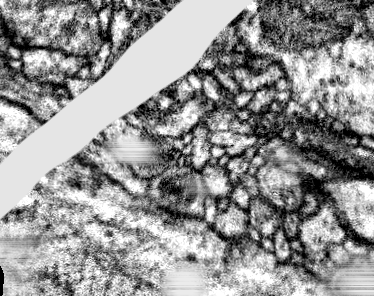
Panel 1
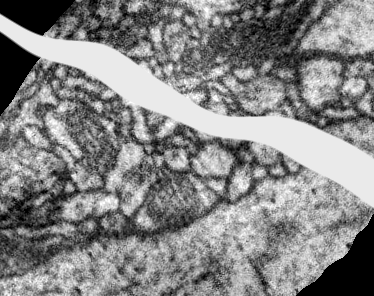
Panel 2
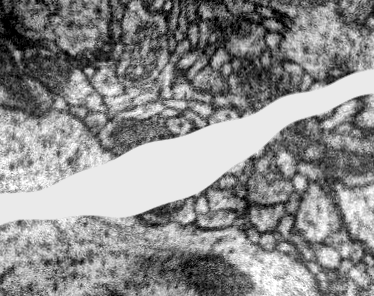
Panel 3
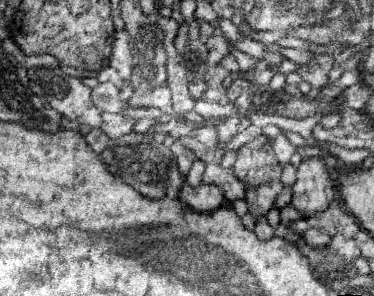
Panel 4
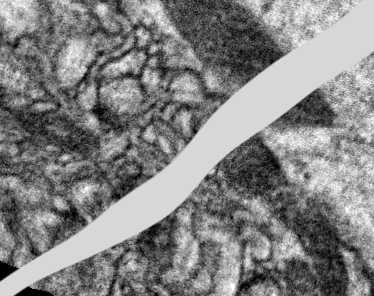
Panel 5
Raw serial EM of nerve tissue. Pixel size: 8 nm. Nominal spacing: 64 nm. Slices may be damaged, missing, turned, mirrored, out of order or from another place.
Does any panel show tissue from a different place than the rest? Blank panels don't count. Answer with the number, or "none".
none

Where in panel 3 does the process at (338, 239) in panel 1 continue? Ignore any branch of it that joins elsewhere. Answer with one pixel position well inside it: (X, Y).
(317, 218)

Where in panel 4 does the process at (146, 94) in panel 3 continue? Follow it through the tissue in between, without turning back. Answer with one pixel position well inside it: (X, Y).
(116, 125)

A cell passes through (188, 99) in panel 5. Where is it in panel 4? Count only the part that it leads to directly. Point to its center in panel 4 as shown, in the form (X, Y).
(206, 198)

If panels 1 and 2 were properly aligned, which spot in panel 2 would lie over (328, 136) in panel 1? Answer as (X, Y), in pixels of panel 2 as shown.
(251, 28)

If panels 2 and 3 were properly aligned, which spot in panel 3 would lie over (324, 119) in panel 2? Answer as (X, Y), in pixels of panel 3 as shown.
(286, 250)

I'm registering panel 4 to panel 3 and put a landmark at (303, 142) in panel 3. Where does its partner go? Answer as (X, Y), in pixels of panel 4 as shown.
(299, 129)

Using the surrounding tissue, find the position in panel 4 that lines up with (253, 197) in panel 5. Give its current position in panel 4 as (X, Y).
(116, 133)

